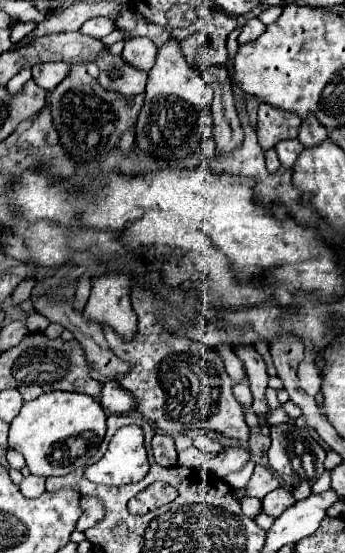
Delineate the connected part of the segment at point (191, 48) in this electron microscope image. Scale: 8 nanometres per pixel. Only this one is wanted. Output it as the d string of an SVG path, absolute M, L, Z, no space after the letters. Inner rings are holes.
M199 32L193 34L193 36L189 36L189 38L185 38L185 40L177 40L179 46L181 46L181 50L183 50L183 56L189 62L189 66L195 68L195 70L199 70L197 68L197 54L199 54L199 46L205 44L205 40L207 40L207 36L199 34Z

